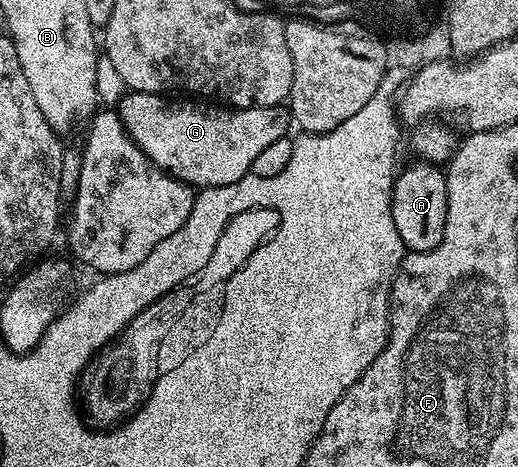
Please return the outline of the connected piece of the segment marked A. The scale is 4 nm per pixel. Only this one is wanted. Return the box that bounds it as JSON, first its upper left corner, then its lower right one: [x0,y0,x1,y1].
[391,162,447,252]

